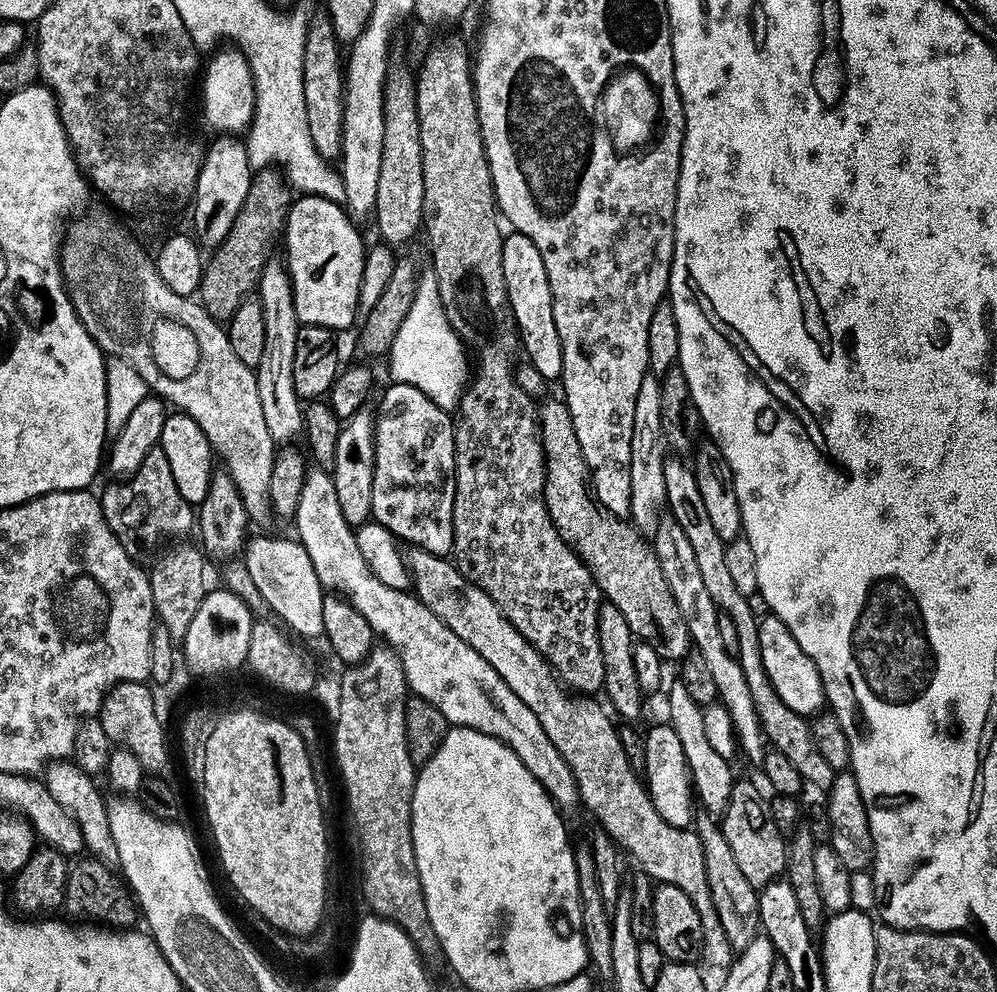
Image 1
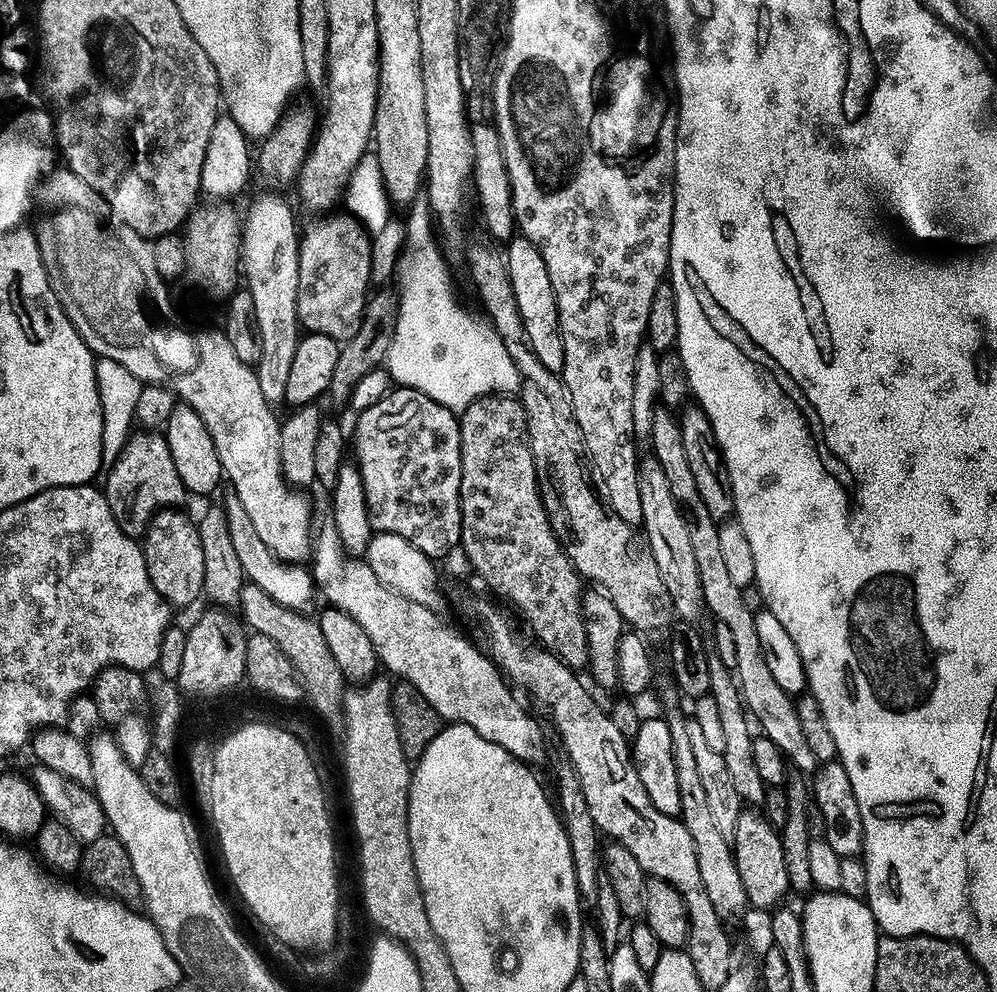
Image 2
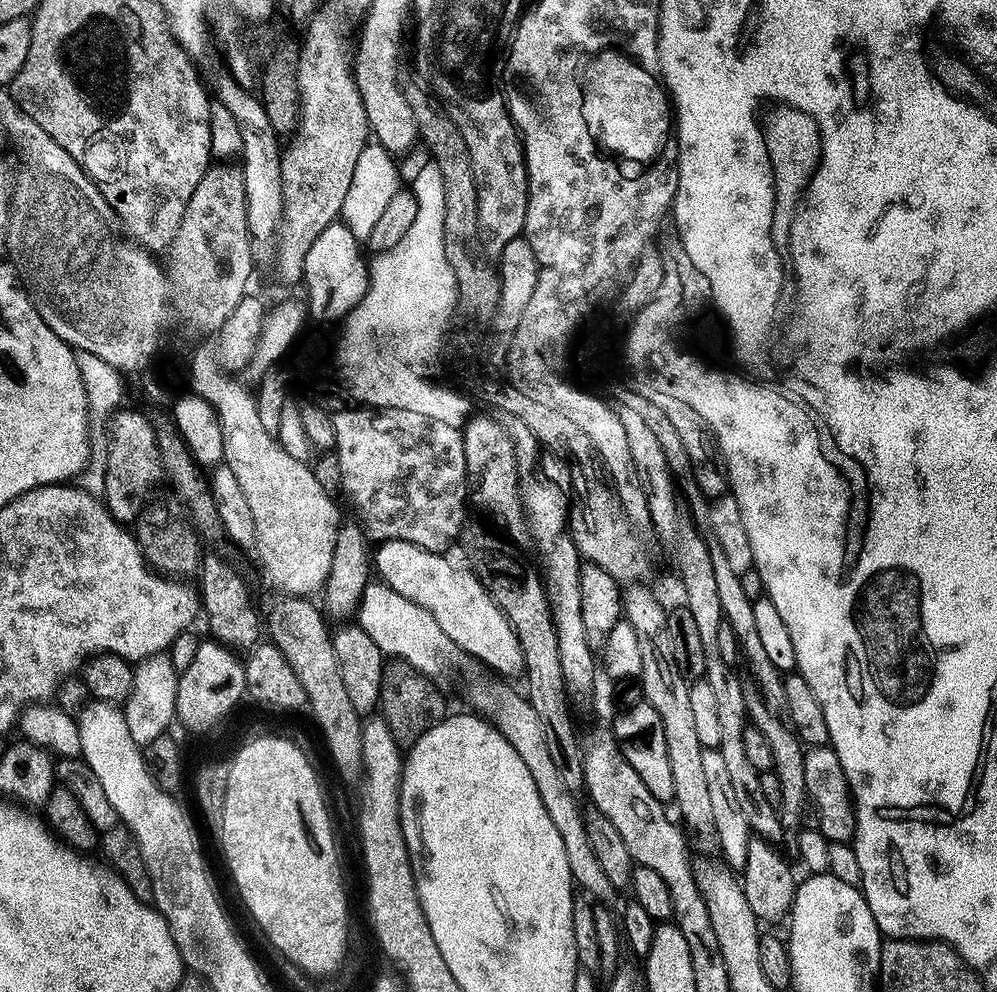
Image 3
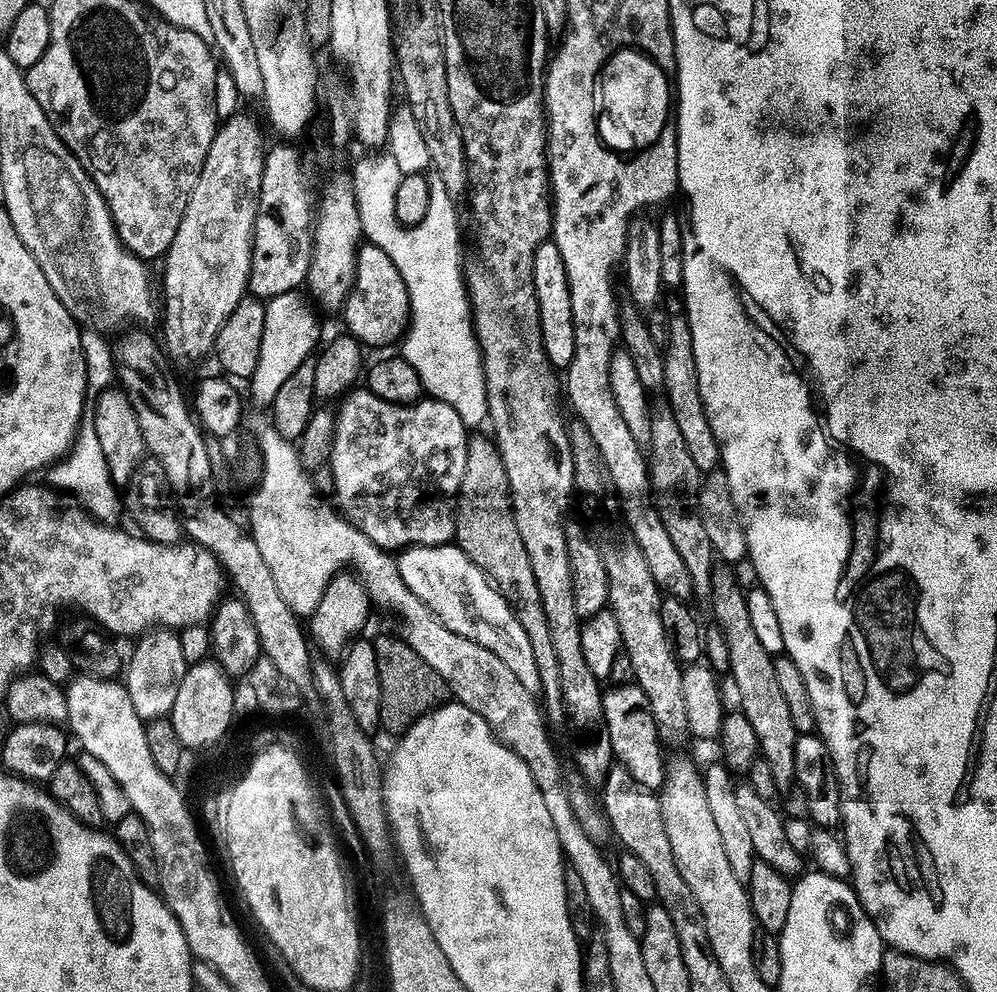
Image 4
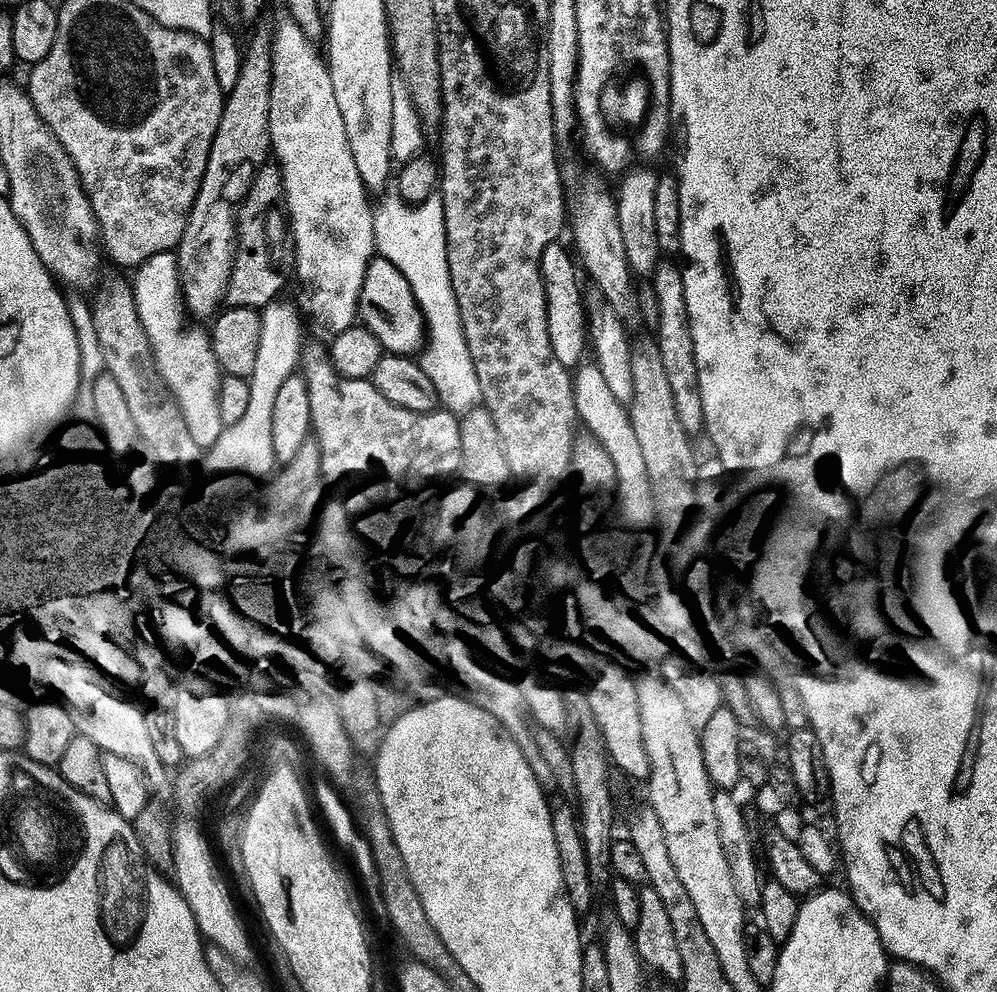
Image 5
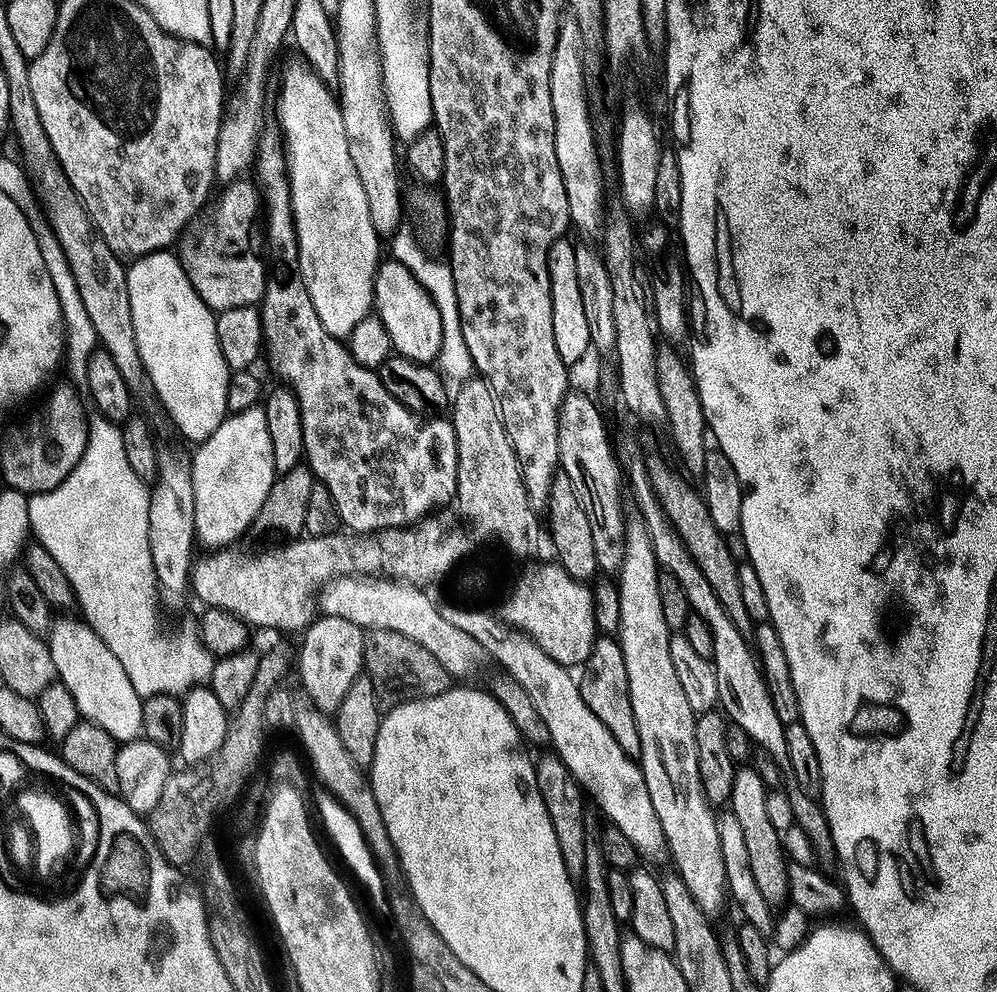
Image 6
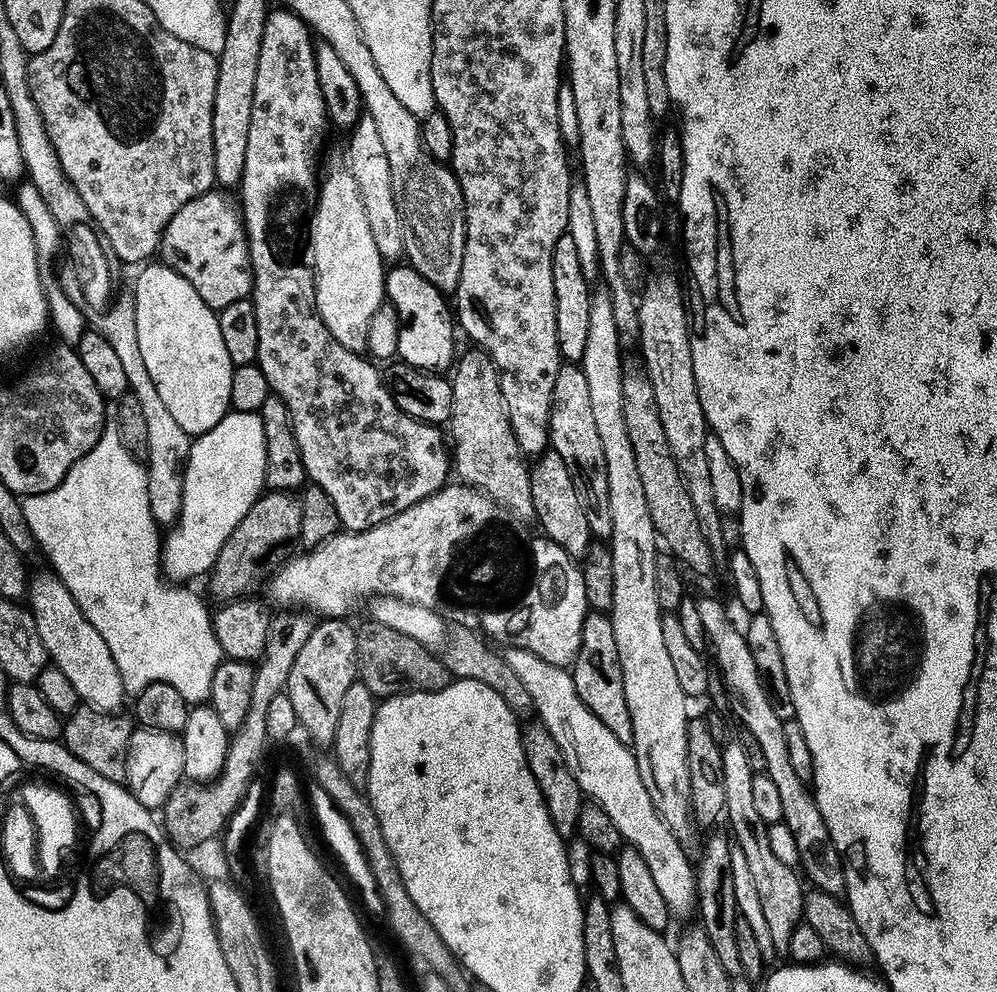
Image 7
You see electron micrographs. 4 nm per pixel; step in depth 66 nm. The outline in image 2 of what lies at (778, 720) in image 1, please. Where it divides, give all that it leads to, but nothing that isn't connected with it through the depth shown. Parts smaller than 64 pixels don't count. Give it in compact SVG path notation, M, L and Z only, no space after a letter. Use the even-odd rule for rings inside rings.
M657 405L653 412L653 424L649 437L652 444L652 456L660 462L664 475L668 481L670 492L679 505L685 518L686 529L690 537L690 543L694 551L694 559L699 572L702 588L703 605L705 609L714 614L716 620L725 622L733 634L735 662L734 675L740 689L740 699L744 701L745 709L753 721L760 723L759 731L778 750L782 750L785 759L801 774L811 774L816 771L818 762L802 735L802 726L798 723L798 710L796 700L782 686L774 674L770 674L770 666L766 666L766 658L763 657L762 646L759 645L757 631L754 627L755 613L746 607L742 601L743 589L734 586L728 575L727 565L724 565L723 555L720 552L718 528L719 523L714 520L710 510L703 505L699 497L698 486L695 485L694 474L691 473L690 464L687 461L686 450L682 447L680 425L675 415L665 406Z

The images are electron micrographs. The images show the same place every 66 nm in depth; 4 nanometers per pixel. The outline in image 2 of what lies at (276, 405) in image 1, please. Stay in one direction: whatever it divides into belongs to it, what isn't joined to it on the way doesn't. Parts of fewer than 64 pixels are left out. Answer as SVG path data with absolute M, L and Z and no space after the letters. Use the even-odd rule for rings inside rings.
M264 192L252 200L247 216L242 222L242 272L248 275L247 292L254 298L256 321L260 326L262 354L254 365L262 398L270 402L283 401L290 364L294 359L298 341L298 262L300 261L300 236L292 208L276 192Z

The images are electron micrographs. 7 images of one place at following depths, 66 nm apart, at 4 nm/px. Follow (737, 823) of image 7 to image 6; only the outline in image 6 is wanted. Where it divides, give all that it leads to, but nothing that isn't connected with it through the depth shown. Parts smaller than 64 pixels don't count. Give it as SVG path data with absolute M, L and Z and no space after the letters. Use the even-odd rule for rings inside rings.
M741 765L735 774L734 786L728 803L729 811L735 814L742 827L746 850L749 851L750 870L753 871L754 882L768 905L781 907L788 899L788 862L783 854L781 833L771 825L766 811L767 786L763 778L750 765Z

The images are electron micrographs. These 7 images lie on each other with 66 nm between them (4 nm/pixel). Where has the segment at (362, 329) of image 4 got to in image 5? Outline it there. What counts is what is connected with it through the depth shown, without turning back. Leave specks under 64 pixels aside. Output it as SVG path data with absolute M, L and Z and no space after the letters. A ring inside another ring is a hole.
M379 254L373 255L369 261L364 281L360 283L358 320L374 338L378 338L381 349L388 354L406 356L419 353L426 339L426 325L420 305L410 290L410 282L406 282L406 274L402 274L394 262Z

